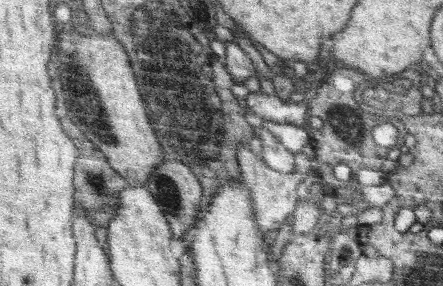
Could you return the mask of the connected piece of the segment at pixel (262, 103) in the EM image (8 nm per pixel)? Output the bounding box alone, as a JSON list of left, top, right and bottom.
[246,90,310,130]

